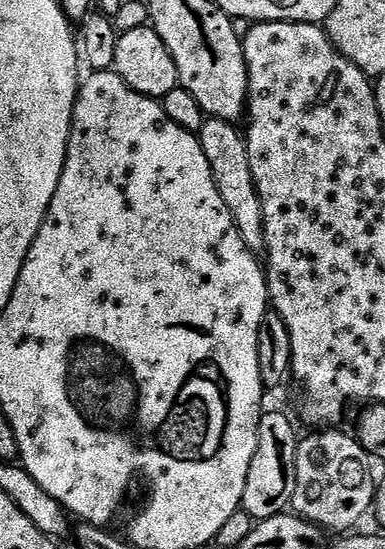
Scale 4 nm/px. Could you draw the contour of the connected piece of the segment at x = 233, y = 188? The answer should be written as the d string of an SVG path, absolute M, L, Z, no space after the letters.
M204 118L203 127L197 132L201 149L205 149L205 157L209 161L209 169L213 169L213 181L217 181L217 193L221 193L221 201L233 213L233 221L241 233L241 241L249 250L256 253L266 252L265 225L261 197L257 193L257 185L253 181L253 169L249 169L249 149L242 130L238 131L235 123L224 119Z

